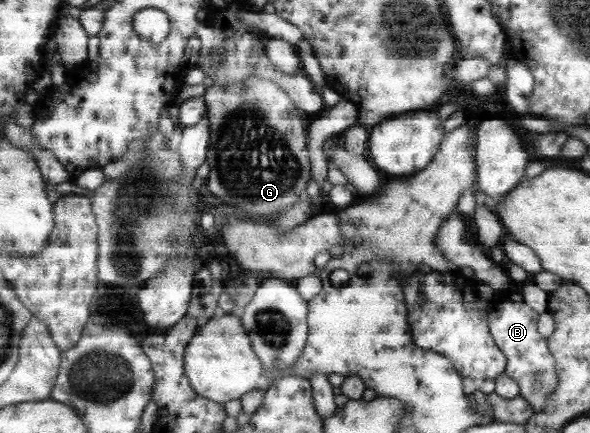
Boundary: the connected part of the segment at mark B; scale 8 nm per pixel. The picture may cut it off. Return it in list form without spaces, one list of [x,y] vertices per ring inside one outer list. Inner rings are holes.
[[[517,293],[511,297],[511,301],[497,305],[497,309],[489,308],[490,332],[507,356],[506,374],[520,383],[520,395],[531,403],[536,413],[541,413],[548,405],[549,398],[556,393],[560,379],[548,338],[543,337],[538,330],[540,313],[529,307],[523,301],[523,296]]]

